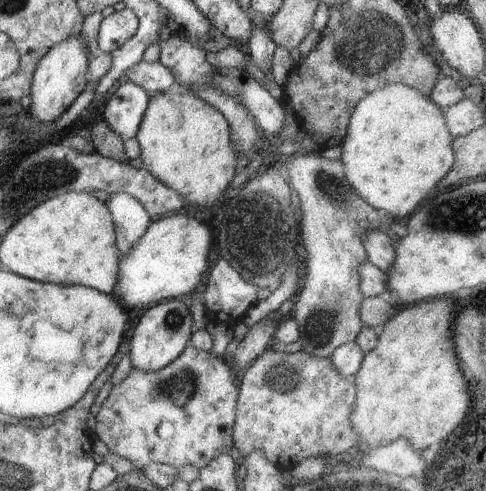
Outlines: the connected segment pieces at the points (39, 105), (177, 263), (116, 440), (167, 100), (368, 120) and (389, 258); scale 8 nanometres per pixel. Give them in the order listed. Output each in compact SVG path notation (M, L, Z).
M73 35L59 44L40 60L31 85L32 104L30 112L40 123L47 126L57 120L74 103L89 83L89 49L80 35Z
M182 215L152 220L144 235L118 258L118 273L112 296L126 310L147 304L159 304L172 298L189 297L200 291L209 271L208 250L212 246L210 230L202 222Z
M188 346L165 368L158 371L142 371L134 367L122 382L109 387L95 407L96 428L92 432L97 439L106 444L110 453L129 460L137 471L143 472L151 463L176 469L192 465L200 470L220 454L235 454L233 431L237 416L239 377L232 363L225 357L217 357L212 350L202 351Z
M179 88L157 93L151 98L136 139L140 143L140 158L149 174L174 190L188 204L198 208L212 206L228 188L236 171L238 152L233 148L231 129L226 118L208 102L189 90Z
M388 83L358 102L340 144L340 162L351 189L364 203L404 222L452 168L453 140L442 110L429 97L401 83Z
M368 229L363 234L363 248L367 258L384 273L392 267L395 260L395 248L386 232L380 229Z

